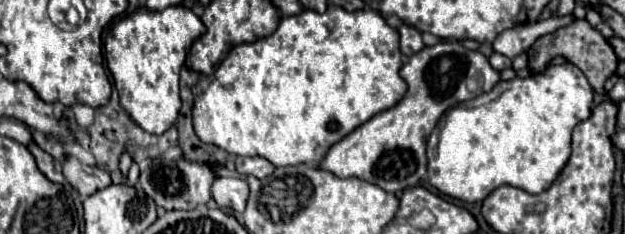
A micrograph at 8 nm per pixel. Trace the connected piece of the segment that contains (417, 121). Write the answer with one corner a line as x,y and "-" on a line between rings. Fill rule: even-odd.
457,42
425,46
425,50
411,56
401,68
401,76
409,90
393,108
375,114
363,126
353,130
341,142
337,142
321,168
333,172
339,178
361,178
381,186
387,192
401,192
415,186
427,172
427,136
443,116
447,108
457,102
471,100
489,92
499,82
499,72
491,68
487,56
477,50
467,50

